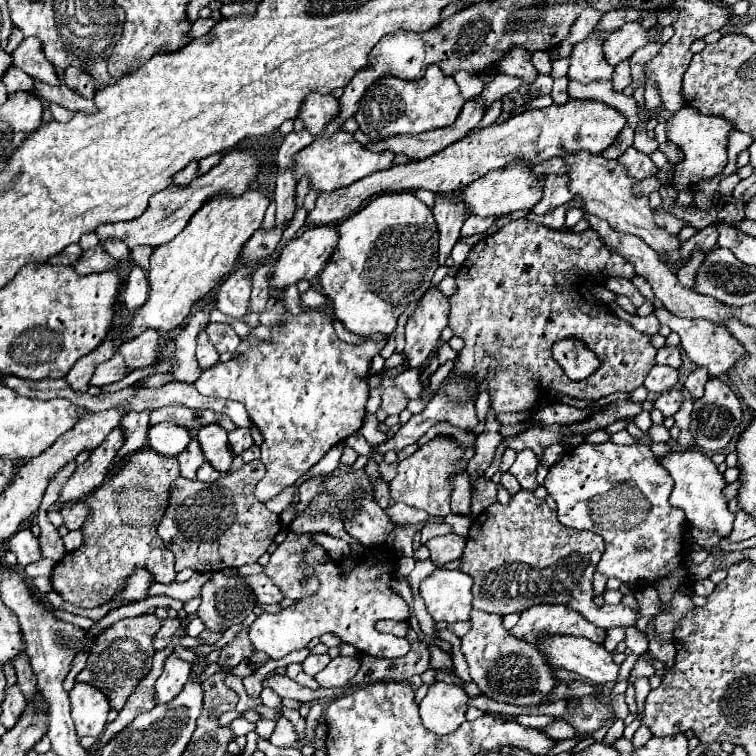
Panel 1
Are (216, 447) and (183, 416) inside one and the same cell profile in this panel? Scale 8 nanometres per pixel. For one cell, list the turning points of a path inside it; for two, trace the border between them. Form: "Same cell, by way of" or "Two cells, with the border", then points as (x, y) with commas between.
Two cells, with the border (195, 433), (208, 424), (218, 424), (228, 433)

